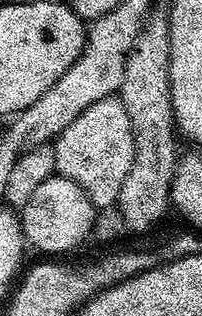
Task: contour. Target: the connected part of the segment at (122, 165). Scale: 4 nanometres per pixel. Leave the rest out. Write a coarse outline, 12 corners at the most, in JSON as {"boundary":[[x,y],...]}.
{"boundary":[[120,98],[79,112],[52,143],[55,171],[117,206],[135,159]]}

